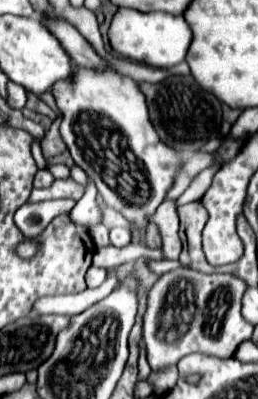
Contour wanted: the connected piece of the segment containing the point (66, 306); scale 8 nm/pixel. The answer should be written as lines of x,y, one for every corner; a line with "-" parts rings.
110,273
108,279
98,287
98,289
86,289
76,295
62,295
62,297
40,297
34,303
34,311
40,315
78,315
104,299
106,295
112,293
116,285
116,277

